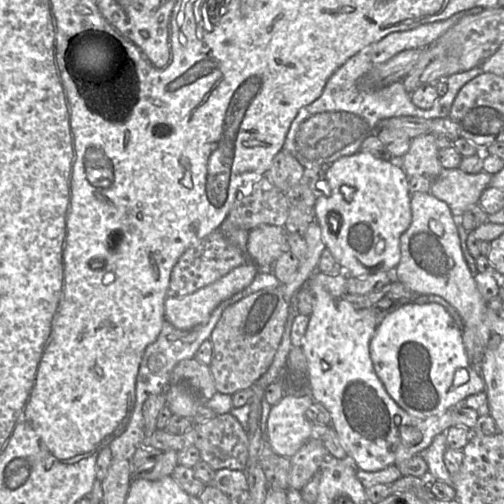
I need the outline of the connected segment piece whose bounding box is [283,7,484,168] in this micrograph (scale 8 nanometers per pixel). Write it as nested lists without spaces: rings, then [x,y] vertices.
[[[482,7],[463,10],[443,21],[390,33],[379,41],[361,48],[334,70],[321,95],[298,111],[289,127],[283,149],[292,154],[304,168],[321,166],[322,164],[333,163],[342,156],[358,152],[362,142],[370,134],[374,134],[378,122],[382,119],[398,116],[426,119],[448,117],[459,90],[473,78],[483,73],[481,67],[474,67],[447,77],[447,92],[439,96],[433,106],[427,110],[413,104],[411,94],[406,91],[402,80],[384,87],[367,87],[367,83],[364,83],[364,76],[404,50],[423,49],[429,46],[461,18],[481,13],[483,10]]]

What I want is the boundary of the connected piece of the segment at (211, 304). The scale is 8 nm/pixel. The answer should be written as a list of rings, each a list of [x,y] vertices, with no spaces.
[[[252,261],[237,266],[223,277],[191,294],[185,296],[167,296],[164,303],[165,320],[181,330],[189,330],[208,321],[213,310],[224,300],[245,289],[251,284],[258,272]]]

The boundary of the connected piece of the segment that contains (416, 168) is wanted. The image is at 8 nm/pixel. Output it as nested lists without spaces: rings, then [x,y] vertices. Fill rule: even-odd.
[[[429,133],[414,137],[407,153],[397,160],[407,176],[426,176],[435,179],[444,167],[438,159],[436,135]]]

